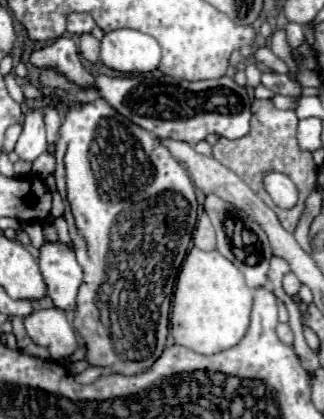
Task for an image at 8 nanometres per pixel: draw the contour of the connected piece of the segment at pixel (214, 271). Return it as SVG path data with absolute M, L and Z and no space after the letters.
M192 248L182 264L170 312L170 328L176 344L198 354L216 354L236 346L250 324L252 294L244 274L228 258L220 256L218 250L204 252Z

